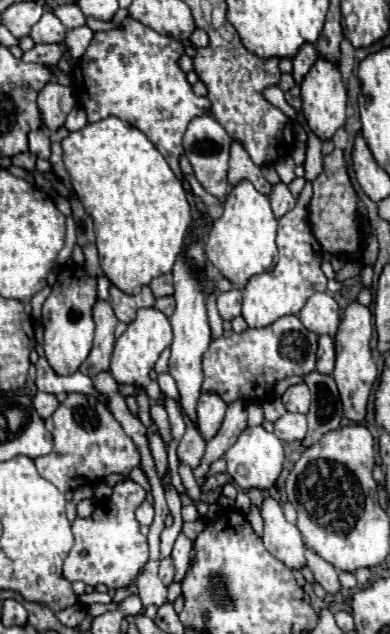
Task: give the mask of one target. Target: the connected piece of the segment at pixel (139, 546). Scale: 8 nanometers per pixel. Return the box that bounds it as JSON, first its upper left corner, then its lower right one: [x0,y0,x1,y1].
[64,481,148,589]

